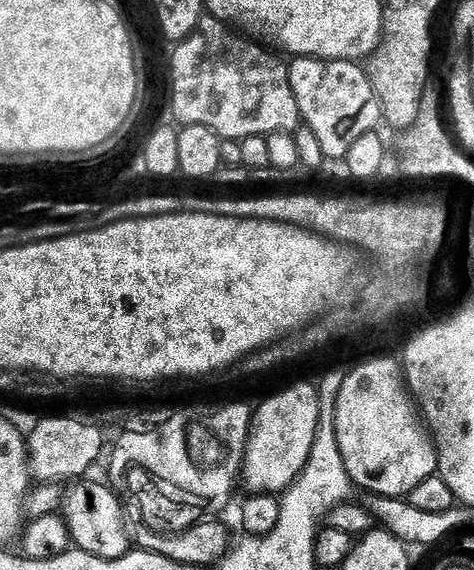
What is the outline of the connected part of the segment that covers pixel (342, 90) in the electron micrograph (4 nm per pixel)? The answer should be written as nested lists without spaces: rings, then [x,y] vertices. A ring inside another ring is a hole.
[[[295,57],[292,62],[291,86],[302,124],[317,135],[324,158],[346,158],[349,147],[361,135],[376,132],[383,121],[383,108],[371,86],[368,70],[354,61],[325,61],[317,57]]]

